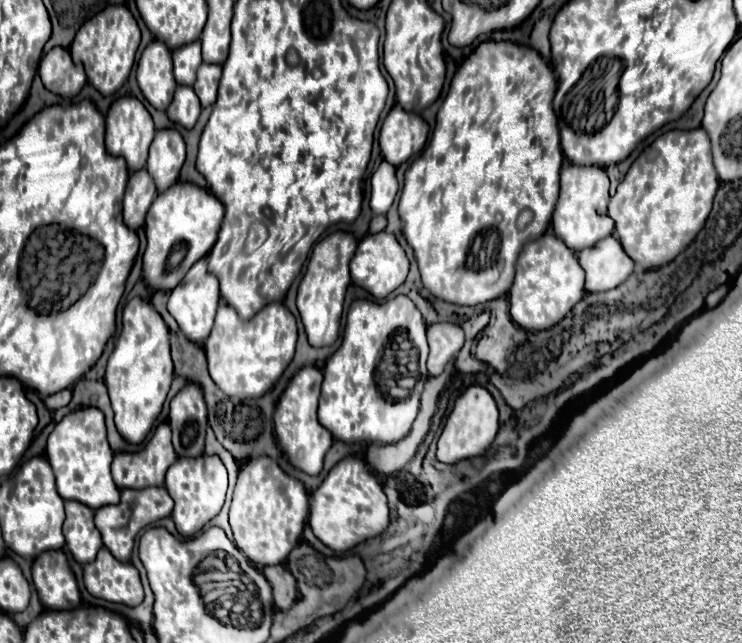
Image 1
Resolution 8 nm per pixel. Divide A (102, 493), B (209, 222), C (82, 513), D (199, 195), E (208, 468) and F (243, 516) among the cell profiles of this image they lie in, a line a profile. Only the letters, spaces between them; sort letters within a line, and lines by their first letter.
A
B D
C
E
F

